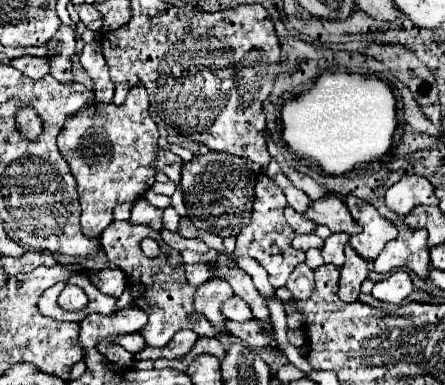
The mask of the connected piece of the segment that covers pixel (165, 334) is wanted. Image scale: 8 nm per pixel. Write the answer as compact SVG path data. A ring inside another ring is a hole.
M111 222L105 232L101 234L101 246L107 254L107 258L125 272L127 276L127 282L129 286L133 286L133 296L135 296L135 306L143 308L149 316L149 322L147 326L141 330L141 336L145 338L147 346L165 346L175 332L183 330L183 328L189 328L193 330L197 336L219 336L221 332L217 328L213 328L209 324L209 320L197 312L193 312L193 294L195 294L195 288L187 284L185 280L185 272L183 272L183 260L181 260L181 254L173 248L169 248L159 232L151 230L149 226L141 226L141 224L131 224L131 222ZM143 238L155 238L159 244L161 244L161 254L159 258L147 258L143 252L141 252L141 246L139 242ZM175 298L183 298L183 300L175 300ZM173 304L179 304L179 308L175 308Z

